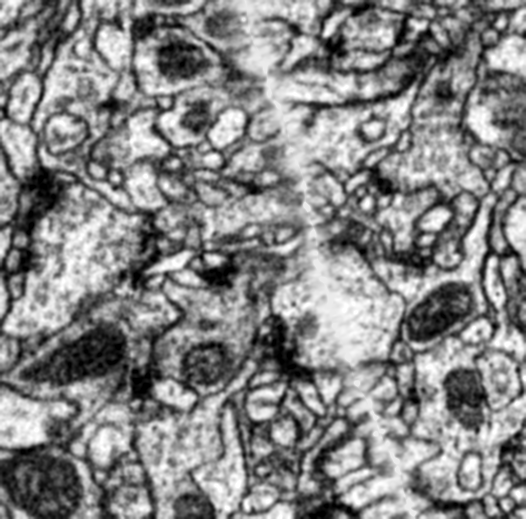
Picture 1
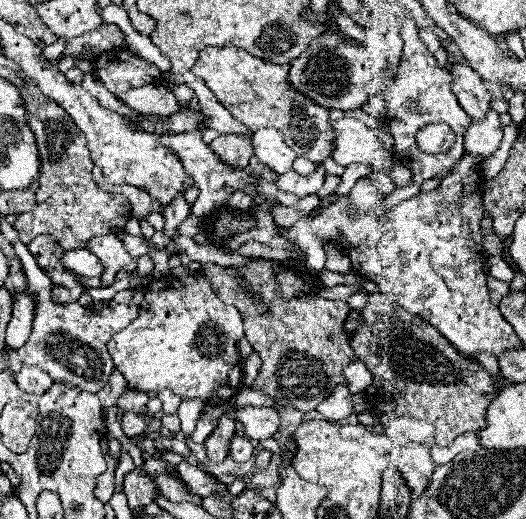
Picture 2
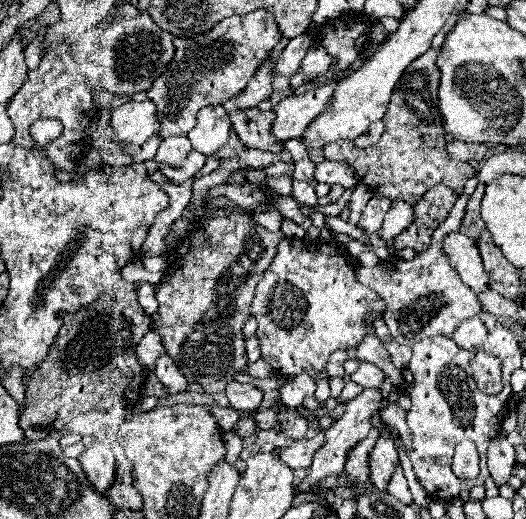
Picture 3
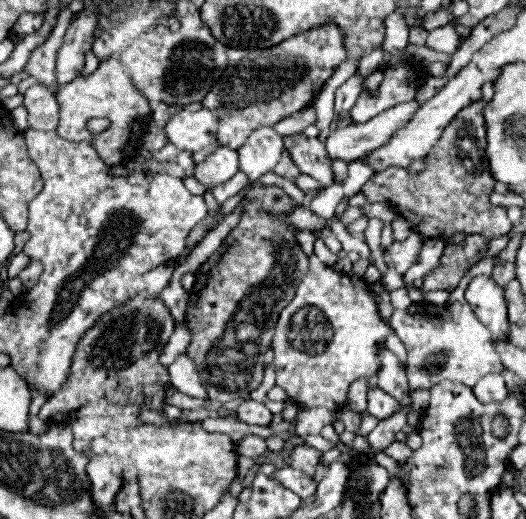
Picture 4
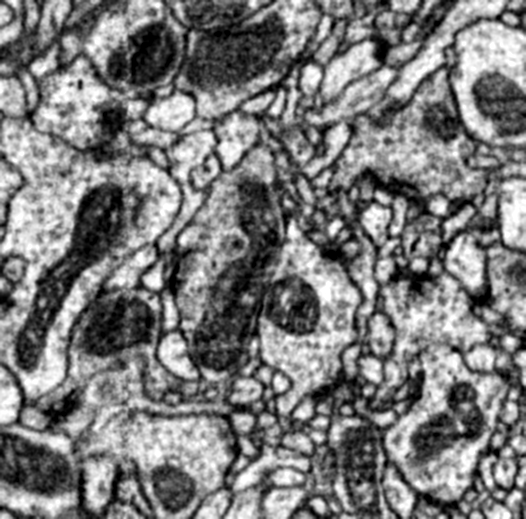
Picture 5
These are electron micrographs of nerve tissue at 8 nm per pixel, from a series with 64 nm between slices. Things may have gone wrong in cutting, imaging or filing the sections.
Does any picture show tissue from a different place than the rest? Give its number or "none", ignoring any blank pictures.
none

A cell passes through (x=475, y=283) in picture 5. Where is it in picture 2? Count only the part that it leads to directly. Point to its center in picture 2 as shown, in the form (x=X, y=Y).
(x=22, y=307)

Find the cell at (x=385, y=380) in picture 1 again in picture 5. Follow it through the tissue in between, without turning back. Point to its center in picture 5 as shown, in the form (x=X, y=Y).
(x=371, y=369)

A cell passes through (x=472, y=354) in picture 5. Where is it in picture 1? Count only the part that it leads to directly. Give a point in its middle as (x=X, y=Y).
(x=482, y=330)

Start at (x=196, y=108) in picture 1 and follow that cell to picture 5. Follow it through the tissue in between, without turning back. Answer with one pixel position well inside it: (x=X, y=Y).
(x=223, y=68)

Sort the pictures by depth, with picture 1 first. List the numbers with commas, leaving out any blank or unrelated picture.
1, 2, 3, 4, 5

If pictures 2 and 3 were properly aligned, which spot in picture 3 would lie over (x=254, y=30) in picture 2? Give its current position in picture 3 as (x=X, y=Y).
(x=212, y=5)

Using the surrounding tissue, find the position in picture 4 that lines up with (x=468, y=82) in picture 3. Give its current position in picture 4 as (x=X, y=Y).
(x=520, y=134)

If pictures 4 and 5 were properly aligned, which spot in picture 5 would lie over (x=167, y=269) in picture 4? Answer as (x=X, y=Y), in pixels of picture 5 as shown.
(x=149, y=255)

